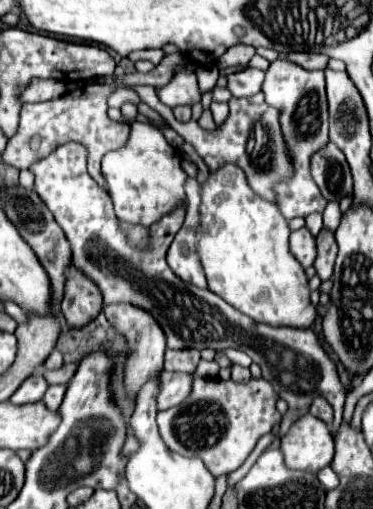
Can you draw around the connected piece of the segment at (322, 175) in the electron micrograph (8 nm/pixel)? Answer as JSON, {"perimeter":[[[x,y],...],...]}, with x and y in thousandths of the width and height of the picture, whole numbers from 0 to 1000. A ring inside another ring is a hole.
{"perimeter":[[[893,281],[839,305],[834,344],[877,395],[909,399],[920,387],[946,383],[946,348],[936,340],[936,324],[925,305]]]}

